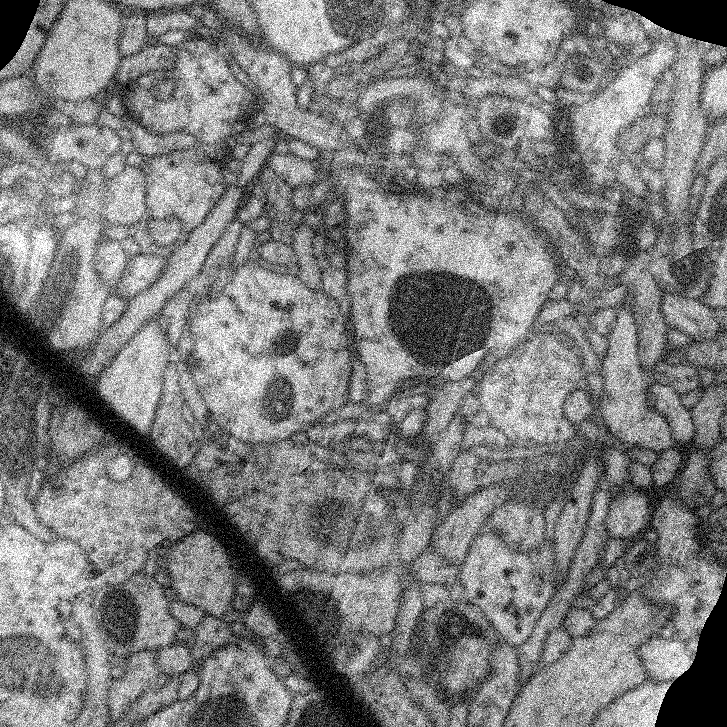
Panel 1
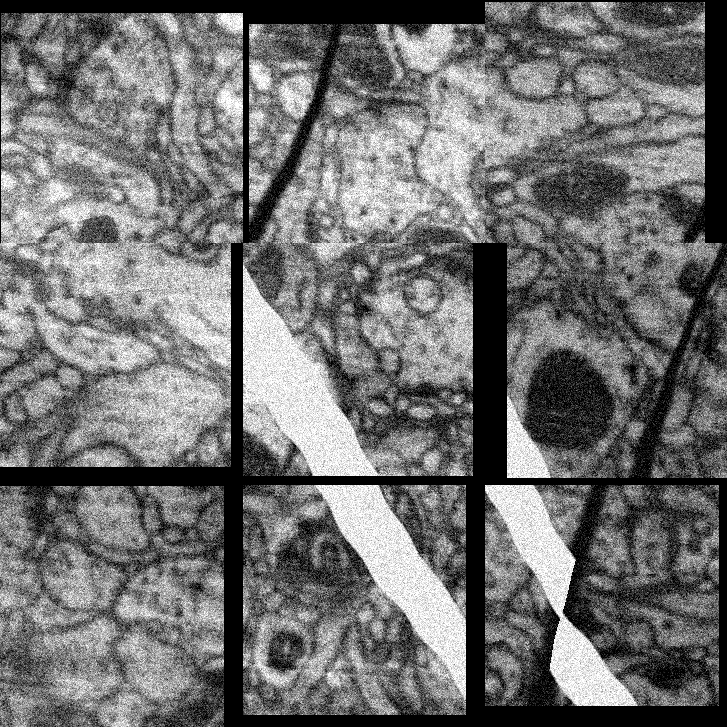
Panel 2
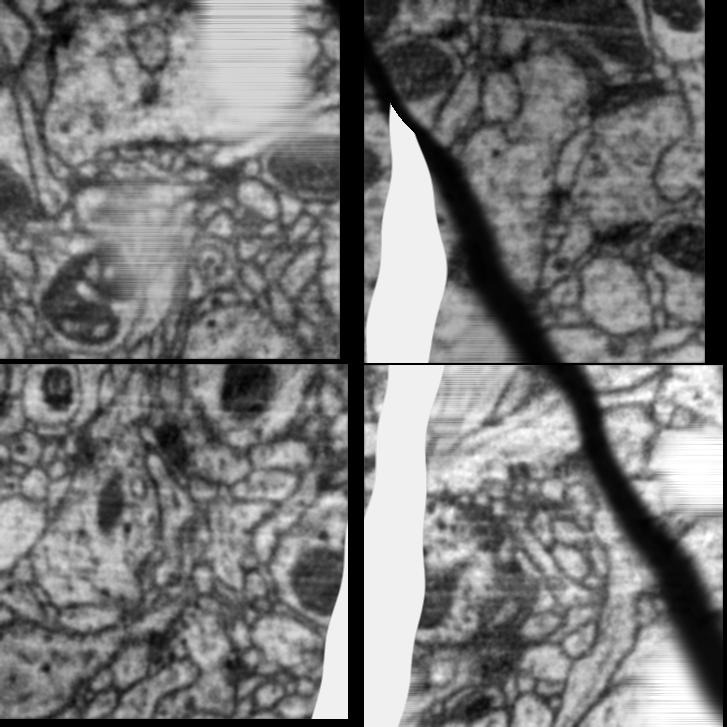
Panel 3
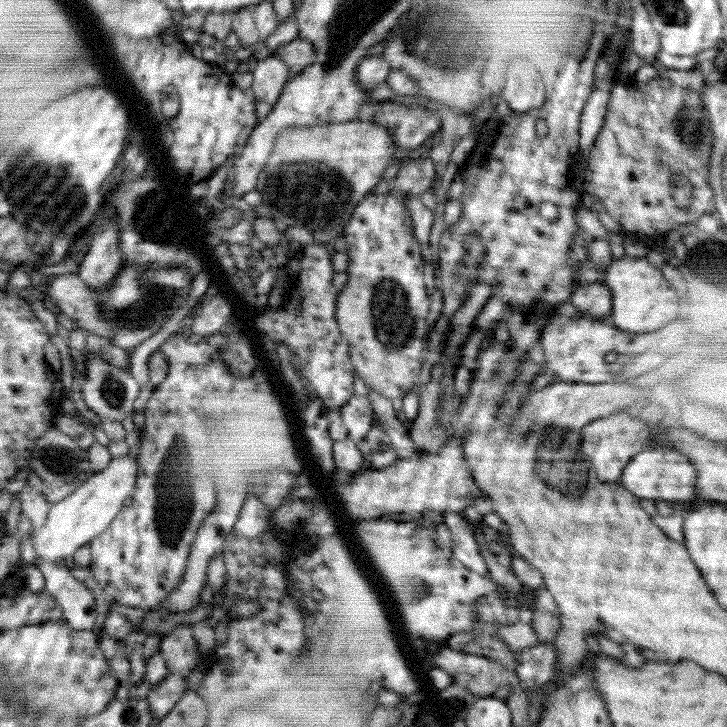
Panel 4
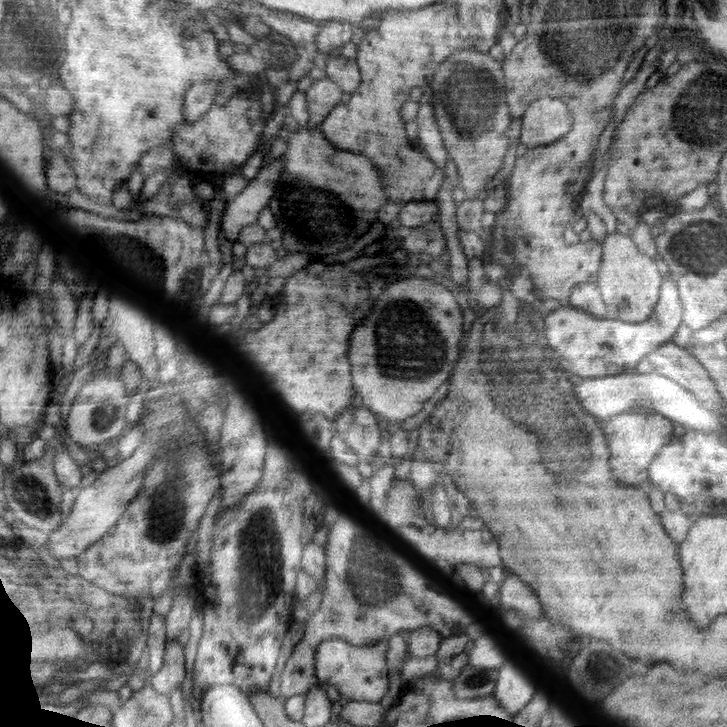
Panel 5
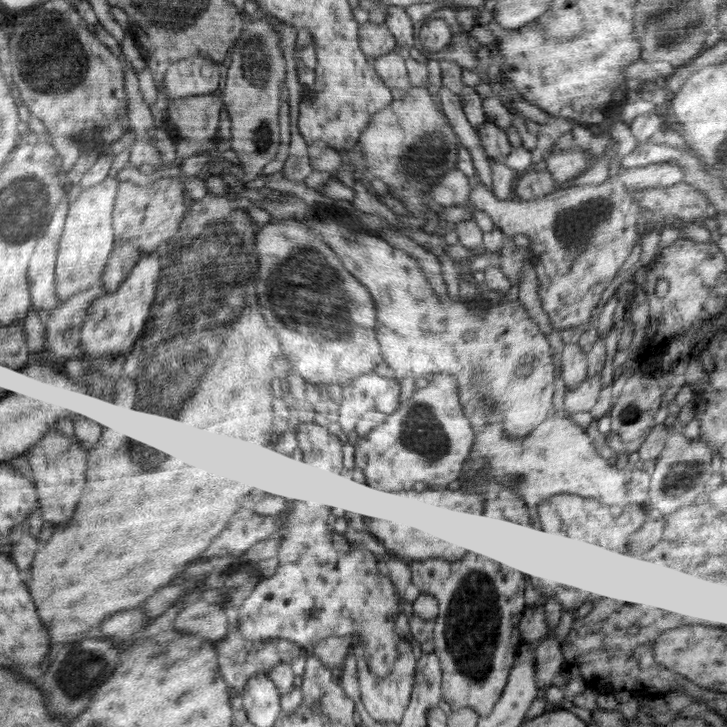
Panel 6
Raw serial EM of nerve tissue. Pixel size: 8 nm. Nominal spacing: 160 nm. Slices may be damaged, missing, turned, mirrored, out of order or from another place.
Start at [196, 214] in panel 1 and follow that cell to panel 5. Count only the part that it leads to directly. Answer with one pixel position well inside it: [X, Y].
[135, 50]

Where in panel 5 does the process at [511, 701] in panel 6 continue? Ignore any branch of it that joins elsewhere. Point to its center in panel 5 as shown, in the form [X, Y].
[229, 721]

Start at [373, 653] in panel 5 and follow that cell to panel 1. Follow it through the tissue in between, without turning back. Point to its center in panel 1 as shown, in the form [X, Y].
[626, 415]

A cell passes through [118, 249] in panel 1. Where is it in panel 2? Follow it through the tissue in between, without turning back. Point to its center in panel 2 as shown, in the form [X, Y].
[594, 79]

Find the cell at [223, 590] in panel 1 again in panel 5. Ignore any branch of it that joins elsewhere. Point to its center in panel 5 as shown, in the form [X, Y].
[632, 285]

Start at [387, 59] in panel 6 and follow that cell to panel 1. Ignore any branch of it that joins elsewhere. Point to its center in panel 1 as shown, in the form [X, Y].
[124, 203]

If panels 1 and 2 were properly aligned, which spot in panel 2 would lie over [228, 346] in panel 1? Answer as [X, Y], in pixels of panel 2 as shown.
[636, 225]

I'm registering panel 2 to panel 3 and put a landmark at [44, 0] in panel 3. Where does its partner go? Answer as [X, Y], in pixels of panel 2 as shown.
[337, 247]

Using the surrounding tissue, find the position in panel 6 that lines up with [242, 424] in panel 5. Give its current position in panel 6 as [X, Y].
[517, 469]

